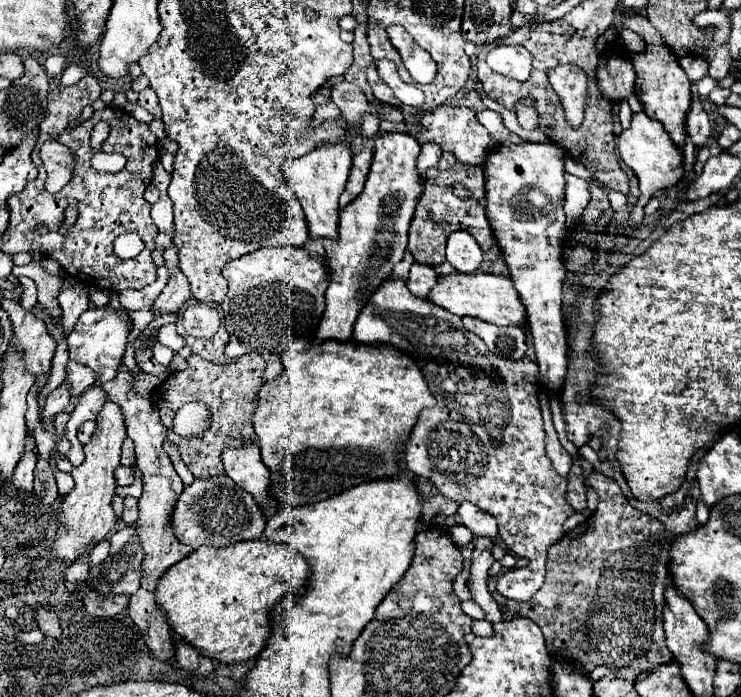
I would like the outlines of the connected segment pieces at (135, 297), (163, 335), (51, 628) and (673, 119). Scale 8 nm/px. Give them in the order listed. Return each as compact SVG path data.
M166 266L157 269L159 277L153 283L143 289L127 289L125 293L121 293L121 307L127 311L149 311L153 301L161 295L161 289L166 287L169 280L169 270Z
M171 325L171 327L165 329L165 331L159 331L159 333L157 333L157 341L159 341L161 345L173 349L173 351L179 351L181 347L185 347L185 339L175 331L175 325Z
M39 607L37 609L37 623L39 623L39 629L47 637L53 637L53 639L61 637L61 627L59 627L59 619L57 619L55 611L51 611L47 607Z
M635 13L623 19L623 29L635 31L645 41L645 51L631 55L637 83L635 83L635 95L639 97L643 111L651 117L663 123L665 131L671 135L671 139L683 149L685 141L685 117L691 105L691 81L687 79L685 71L677 63L677 55L669 49L667 41L661 37L661 33L649 23L649 19L643 13Z

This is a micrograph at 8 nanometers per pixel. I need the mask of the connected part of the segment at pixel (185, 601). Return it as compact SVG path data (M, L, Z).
M265 539L243 541L225 549L199 547L163 573L155 589L155 603L161 611L165 611L165 619L173 635L177 635L187 645L197 647L205 657L231 665L259 655L271 633L269 609L277 601L281 601L289 591L303 591L309 573L309 565L305 563L305 559L301 559L299 553L287 549L287 545L277 545Z

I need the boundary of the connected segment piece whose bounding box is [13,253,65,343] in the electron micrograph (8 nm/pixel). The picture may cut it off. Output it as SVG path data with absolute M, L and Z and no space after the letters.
M31 253L31 263L29 265L23 265L23 267L13 267L13 275L27 275L35 281L37 285L37 299L39 299L39 305L43 307L45 315L51 317L51 327L47 327L49 335L59 343L65 335L65 329L61 325L61 319L63 319L63 311L59 307L59 291L61 291L61 277L55 277L51 273L47 273L41 265L43 261L43 255L41 253Z

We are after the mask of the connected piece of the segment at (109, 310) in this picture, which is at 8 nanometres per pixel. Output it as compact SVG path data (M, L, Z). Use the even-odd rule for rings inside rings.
M107 305L105 309L95 307L95 309L83 311L77 325L73 327L73 331L67 337L69 357L73 361L79 361L79 363L91 367L93 371L97 371L99 373L99 383L109 381L117 373L117 365L123 359L131 325L133 325L131 319L125 313L115 311L111 305Z

